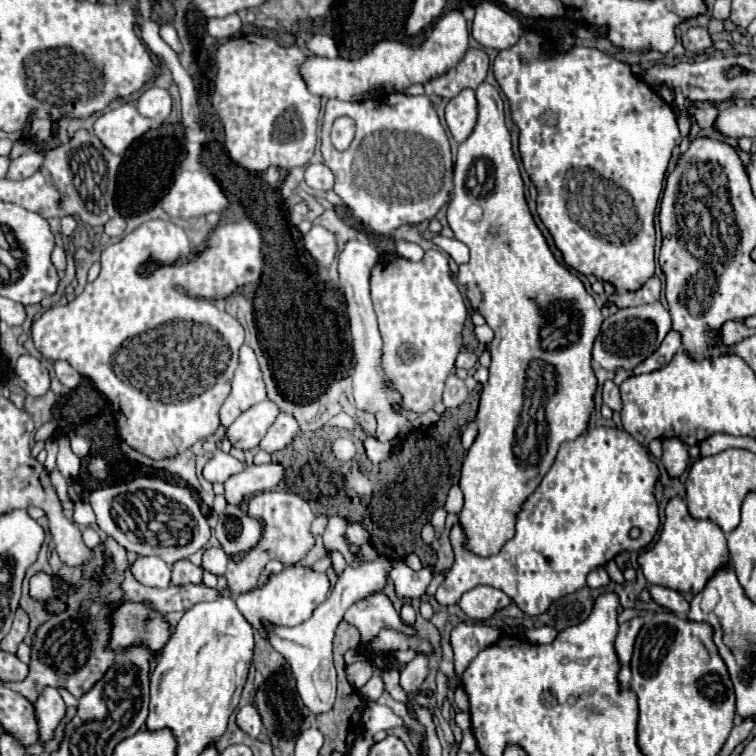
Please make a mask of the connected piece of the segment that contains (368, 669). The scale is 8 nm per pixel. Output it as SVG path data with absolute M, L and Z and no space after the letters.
M354 662L346 668L346 678L354 688L362 688L372 676L372 666L368 662Z

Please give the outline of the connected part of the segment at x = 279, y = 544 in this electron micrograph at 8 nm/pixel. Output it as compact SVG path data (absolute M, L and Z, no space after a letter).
M260 492L248 504L248 516L260 518L262 538L244 556L228 562L226 584L228 584L228 590L232 594L242 594L242 592L254 590L258 586L258 578L260 578L264 566L270 560L276 558L284 566L296 564L314 548L314 542L316 542L316 536L310 530L310 524L314 520L314 512L312 512L310 504L298 494L292 494L292 492Z

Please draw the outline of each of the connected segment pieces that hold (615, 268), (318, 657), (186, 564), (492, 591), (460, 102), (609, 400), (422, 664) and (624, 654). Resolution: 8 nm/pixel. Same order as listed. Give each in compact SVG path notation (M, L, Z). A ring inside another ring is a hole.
M524 32L516 46L502 50L496 56L492 70L494 70L494 76L496 76L502 92L510 100L512 120L520 128L520 158L522 158L522 164L524 164L530 180L538 188L538 200L536 200L538 202L538 216L540 216L542 224L548 228L548 232L552 234L556 248L562 252L566 266L578 270L584 276L596 276L598 280L606 280L620 292L622 290L640 290L644 286L644 282L648 278L652 278L652 274L654 274L654 238L656 238L656 234L654 234L654 210L658 206L658 198L662 192L662 182L666 176L666 168L668 168L672 150L682 140L678 126L676 126L676 114L674 114L672 106L666 104L658 96L658 92L648 88L648 84L644 84L632 72L632 68L628 64L614 60L612 56L606 56L604 52L600 52L596 48L576 46L570 52L558 52L550 42L546 42L542 36L532 34L532 32ZM622 224L640 224L640 230L622 242Z
M378 556L374 562L362 564L358 568L350 568L346 566L344 572L340 574L338 584L332 588L332 594L328 596L328 600L324 604L320 604L312 618L294 626L294 628L272 628L270 632L270 644L276 652L280 652L290 668L292 668L292 676L296 680L296 690L304 702L304 706L314 712L328 712L334 704L336 698L336 670L334 670L334 662L332 662L332 640L336 634L336 628L344 616L344 612L360 598L378 592L384 588L386 578L388 578L388 570L390 570L390 562L382 556Z
M178 560L172 568L172 584L194 584L196 566L190 560Z
M476 586L460 598L460 608L474 620L486 620L510 604L510 596L494 586Z
M466 88L446 106L446 124L456 142L462 142L470 136L476 124L476 96L474 90Z
M606 380L604 386L602 386L602 400L604 404L608 404L614 412L620 410L620 392L618 392L618 386L612 382L612 380Z
M418 654L412 662L406 664L406 668L400 672L400 684L404 686L406 692L414 692L420 688L420 684L424 682L424 678L430 674L428 668L428 654Z
M634 616L632 620L620 624L620 630L618 630L618 636L616 636L616 642L614 642L614 648L618 652L620 664L628 664L630 662L634 640L636 640L636 636L638 636L642 626L644 626L644 618L642 616Z

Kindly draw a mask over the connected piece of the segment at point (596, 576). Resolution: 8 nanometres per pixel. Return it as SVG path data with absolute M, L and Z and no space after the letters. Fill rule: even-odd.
M596 568L588 574L588 586L590 588L604 588L610 584L610 576L604 568Z

